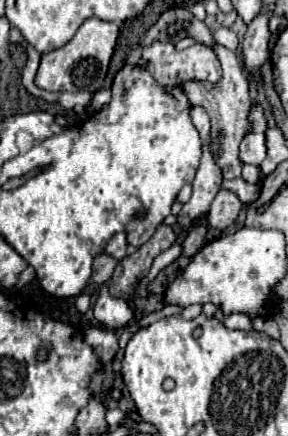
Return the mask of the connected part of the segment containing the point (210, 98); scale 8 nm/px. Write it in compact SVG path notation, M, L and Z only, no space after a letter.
M218 43L212 45L212 51L222 63L222 79L220 83L211 84L207 81L187 81L182 85L182 91L190 99L192 105L202 105L210 119L212 119L212 153L216 157L216 163L222 169L224 179L236 179L240 177L240 159L238 159L238 145L242 139L250 133L250 111L252 111L252 99L248 93L248 77L244 75L244 65L238 59L238 55Z

